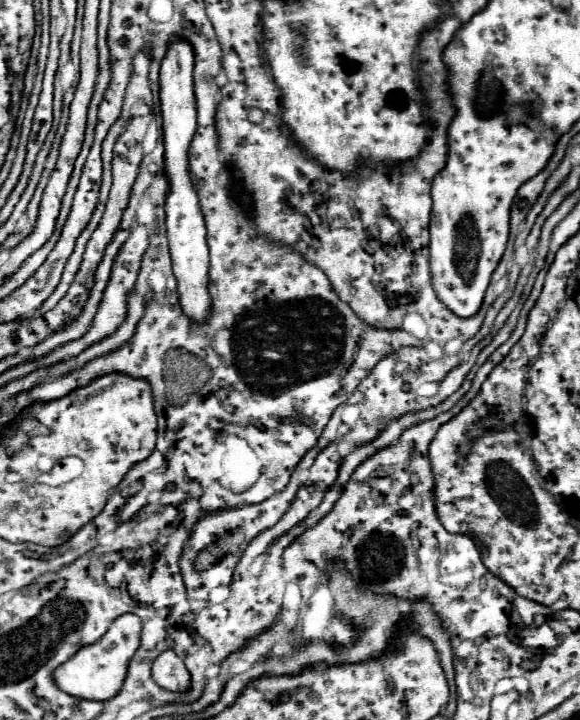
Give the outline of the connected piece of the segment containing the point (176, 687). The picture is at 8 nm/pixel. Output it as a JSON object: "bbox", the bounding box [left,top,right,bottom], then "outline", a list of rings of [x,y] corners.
{"bbox":[151,651,191,693],"outline":[[[165,651],[155,659],[151,675],[153,681],[167,691],[185,693],[191,689],[191,675],[187,667],[183,667],[183,661],[173,651]]]}

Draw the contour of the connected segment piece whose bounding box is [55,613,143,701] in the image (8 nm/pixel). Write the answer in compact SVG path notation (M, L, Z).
M121 615L113 621L109 631L93 645L81 647L67 663L63 663L55 671L55 681L59 689L65 693L89 699L89 701L107 701L113 699L119 693L119 687L123 687L123 679L127 675L127 663L131 661L131 655L139 649L141 643L141 619L137 615Z

